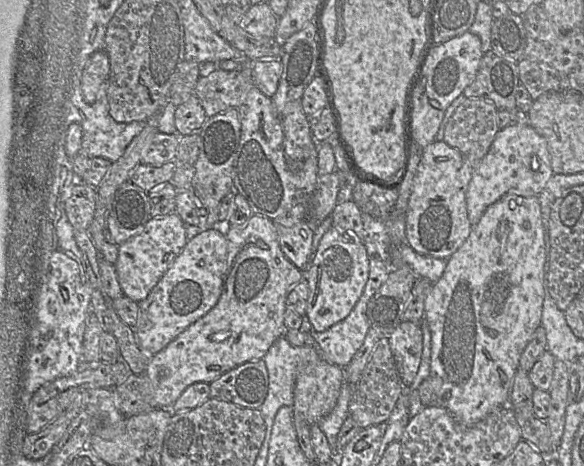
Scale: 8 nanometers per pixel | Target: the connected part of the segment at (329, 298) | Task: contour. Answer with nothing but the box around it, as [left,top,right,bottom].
[306,226,370,332]

